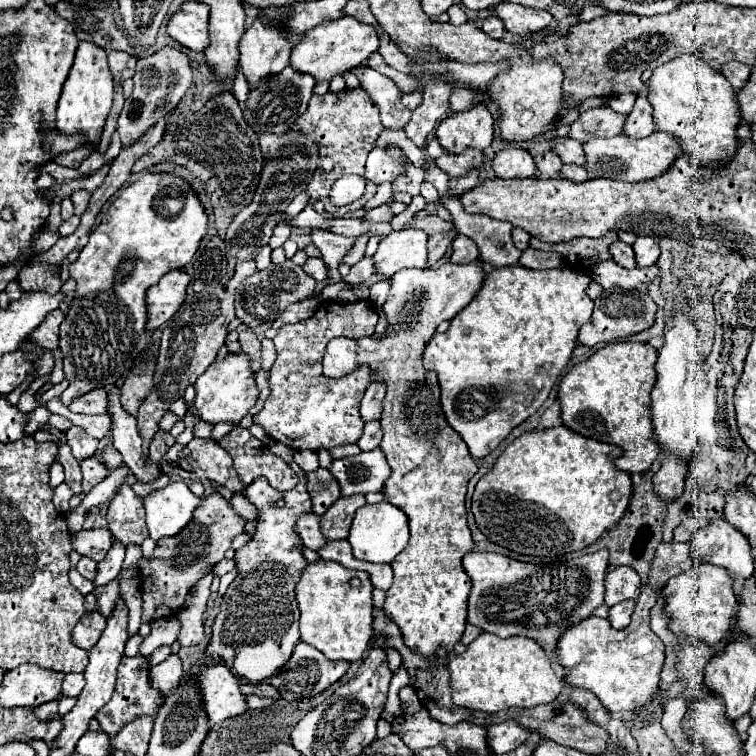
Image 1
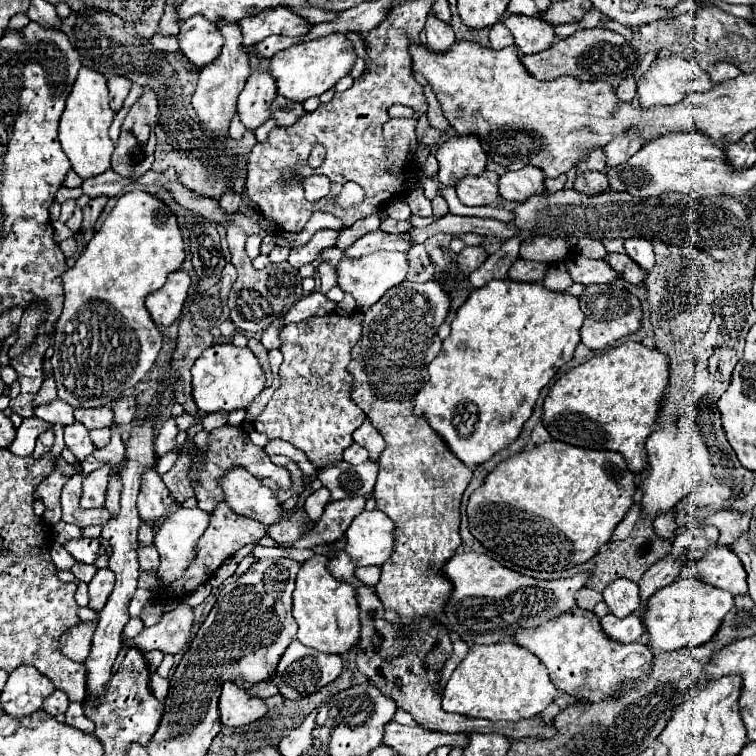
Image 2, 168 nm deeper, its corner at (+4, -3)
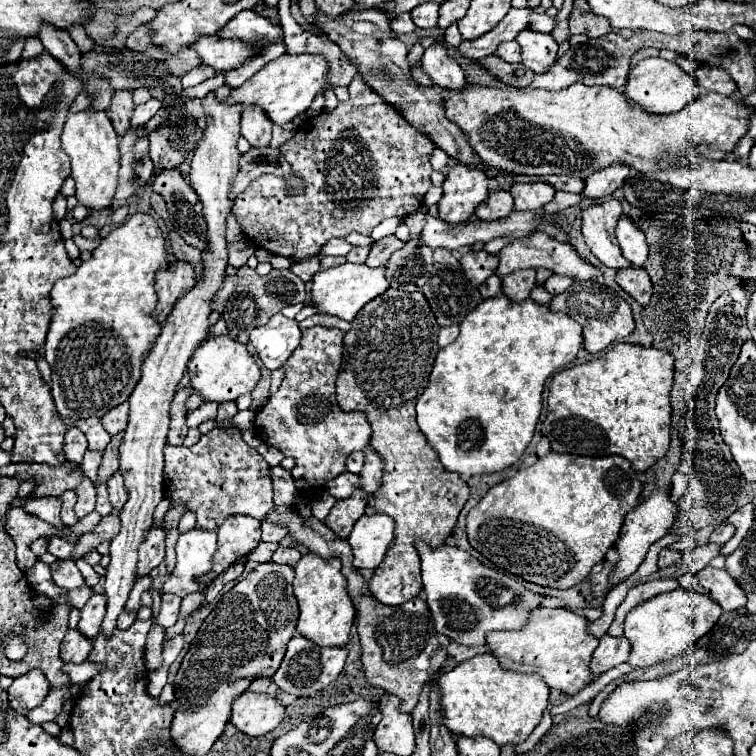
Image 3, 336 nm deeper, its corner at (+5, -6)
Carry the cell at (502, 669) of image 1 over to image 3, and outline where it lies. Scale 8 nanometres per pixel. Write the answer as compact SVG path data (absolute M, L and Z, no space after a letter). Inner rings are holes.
M492 652L460 662L440 678L442 718L446 728L458 736L486 736L498 746L526 740L548 706L550 688L540 674L514 672L500 666Z

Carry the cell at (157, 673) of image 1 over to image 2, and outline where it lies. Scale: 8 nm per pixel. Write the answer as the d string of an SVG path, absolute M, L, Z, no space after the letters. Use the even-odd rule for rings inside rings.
M151 673L151 691L159 701L163 701L167 697L167 689L169 689L169 681L159 677L157 673Z

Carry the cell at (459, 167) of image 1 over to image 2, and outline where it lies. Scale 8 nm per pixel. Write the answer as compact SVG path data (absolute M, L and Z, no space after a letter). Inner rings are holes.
M489 169L481 177L465 177L455 187L457 197L461 199L463 205L471 205L471 207L491 205L499 197L497 181L499 181L499 175Z

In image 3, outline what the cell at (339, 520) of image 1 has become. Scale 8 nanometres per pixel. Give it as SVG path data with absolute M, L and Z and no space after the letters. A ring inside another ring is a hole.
M356 490L350 498L344 498L344 500L338 500L330 514L326 516L324 524L338 536L338 538L348 538L350 532L352 532L352 526L354 522L364 514L368 506L368 500L366 500L366 494L360 490Z

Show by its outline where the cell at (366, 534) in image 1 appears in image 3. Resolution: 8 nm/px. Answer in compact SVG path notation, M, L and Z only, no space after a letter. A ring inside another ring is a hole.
M386 514L360 516L348 536L356 568L378 568L394 538L394 520Z

